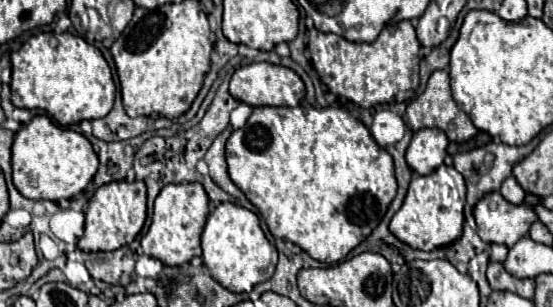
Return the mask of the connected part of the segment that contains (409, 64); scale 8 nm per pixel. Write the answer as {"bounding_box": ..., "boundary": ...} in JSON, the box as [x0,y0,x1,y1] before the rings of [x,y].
{"bounding_box":[309,21,419,109],"boundary":[[[411,21],[389,23],[373,43],[351,43],[335,33],[309,33],[311,65],[327,89],[347,97],[363,109],[383,103],[401,103],[415,97],[419,87],[419,41]]]}

